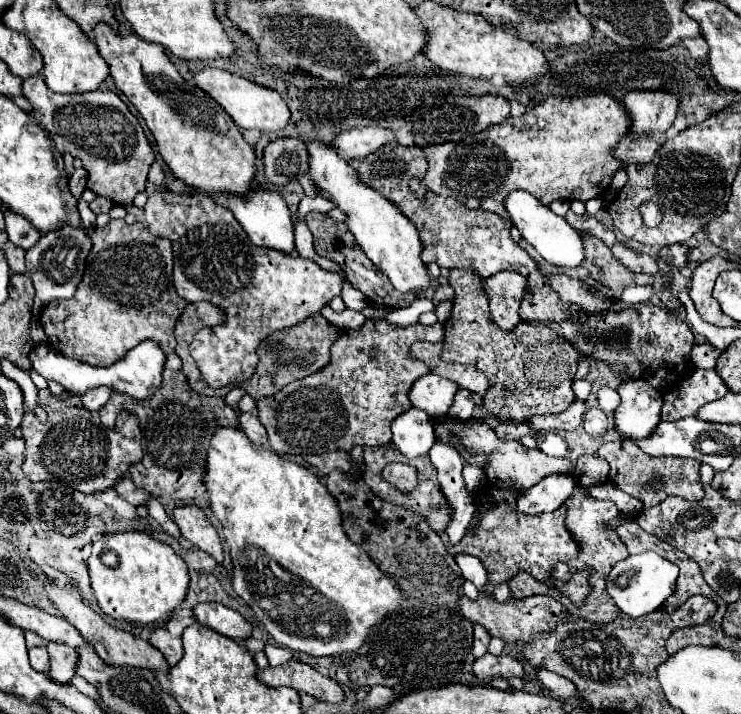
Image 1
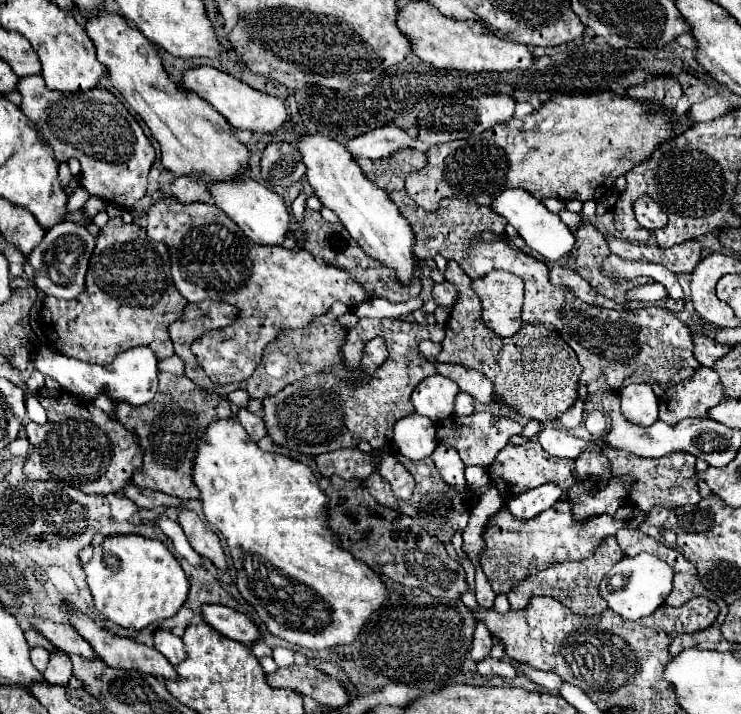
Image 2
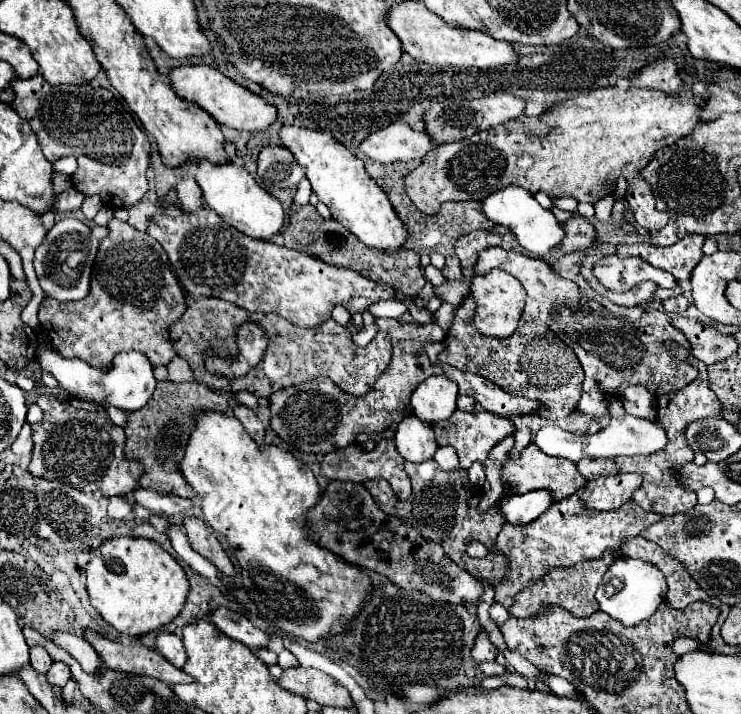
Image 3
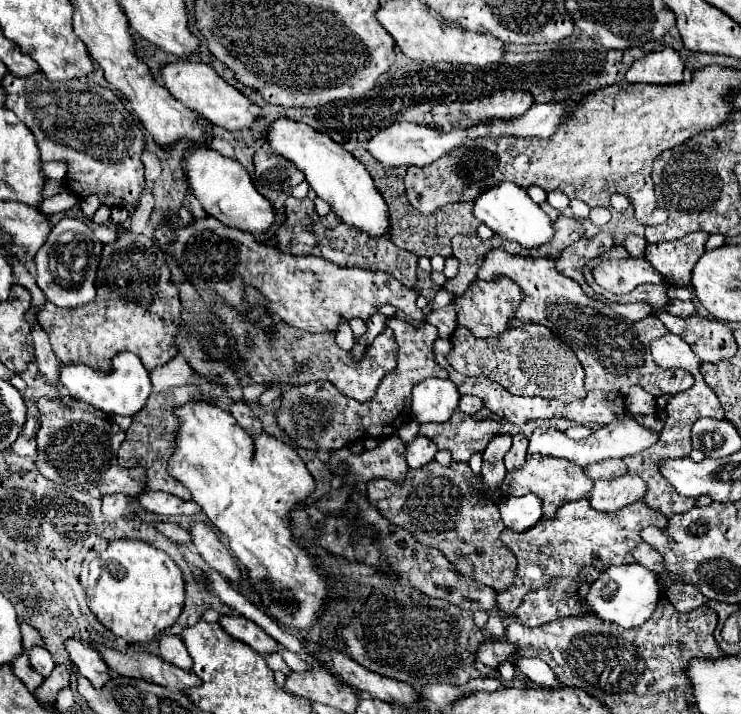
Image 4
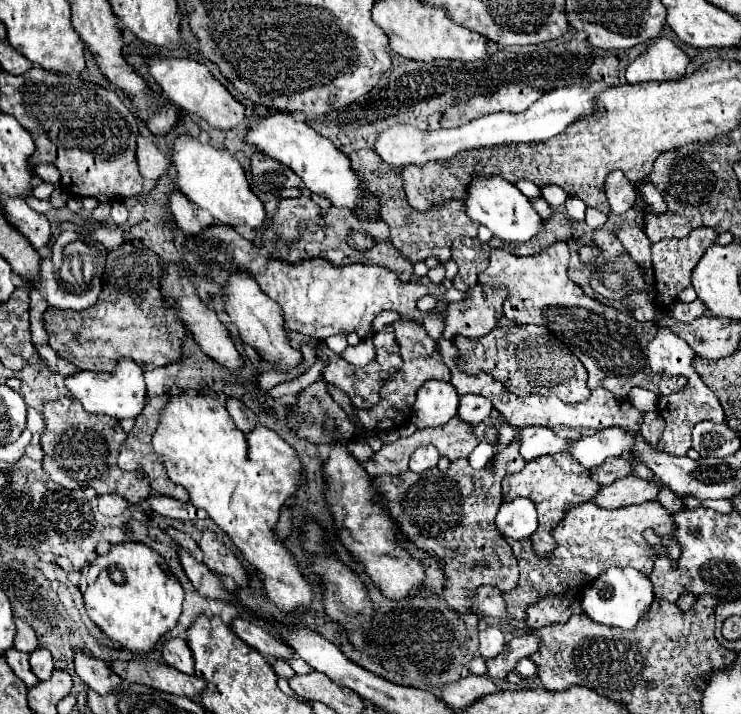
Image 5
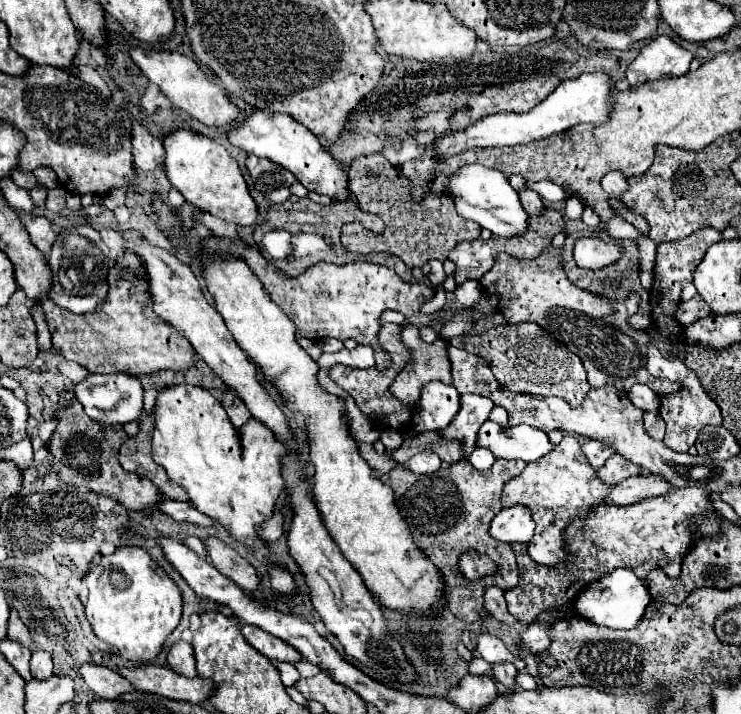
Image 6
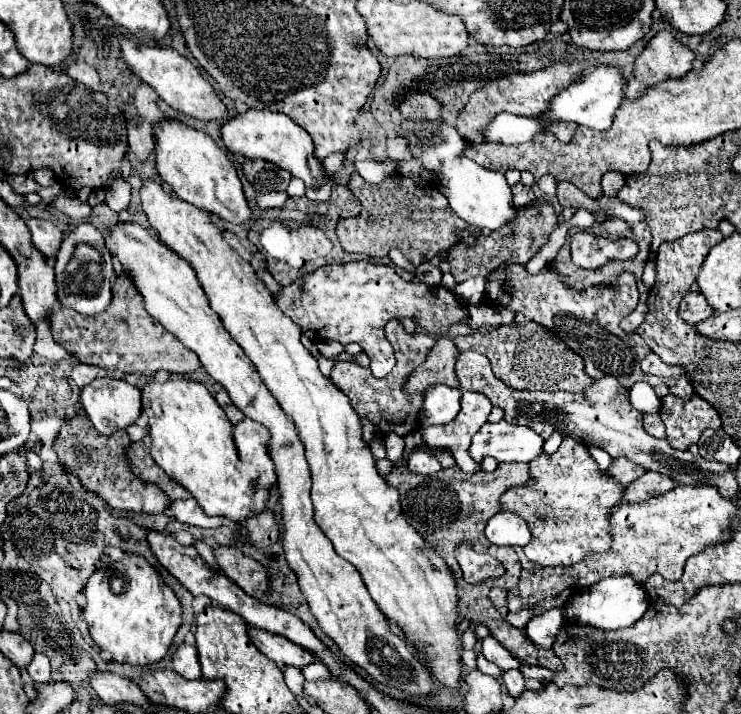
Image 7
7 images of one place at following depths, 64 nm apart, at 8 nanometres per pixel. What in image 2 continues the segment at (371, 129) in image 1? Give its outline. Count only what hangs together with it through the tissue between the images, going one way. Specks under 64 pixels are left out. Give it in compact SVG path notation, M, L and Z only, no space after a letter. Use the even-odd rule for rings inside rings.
M394 124L368 130L366 134L348 140L346 148L354 156L364 156L370 160L384 160L396 154L398 150L414 150L416 138L412 138L406 130L400 130Z

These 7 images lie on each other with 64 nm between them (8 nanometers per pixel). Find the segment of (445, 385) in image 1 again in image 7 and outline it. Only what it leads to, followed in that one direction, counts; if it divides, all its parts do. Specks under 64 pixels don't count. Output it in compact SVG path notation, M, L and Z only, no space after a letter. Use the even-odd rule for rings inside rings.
M444 384L428 386L424 392L424 412L420 412L422 426L450 424L460 412L460 390Z

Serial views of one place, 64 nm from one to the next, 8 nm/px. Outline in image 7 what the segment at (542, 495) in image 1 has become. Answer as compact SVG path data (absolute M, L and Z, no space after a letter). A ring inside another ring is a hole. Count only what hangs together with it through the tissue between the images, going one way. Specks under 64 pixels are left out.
M512 512L494 514L488 520L484 534L494 546L526 546L530 542L528 524Z

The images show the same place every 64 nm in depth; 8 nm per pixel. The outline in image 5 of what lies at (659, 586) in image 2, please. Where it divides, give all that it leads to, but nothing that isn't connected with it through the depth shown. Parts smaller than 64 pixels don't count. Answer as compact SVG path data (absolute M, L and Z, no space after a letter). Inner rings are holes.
M608 568L592 584L582 590L582 610L588 618L604 626L618 626L624 630L636 628L636 624L646 616L650 604L654 602L652 582L646 574L636 572L634 568Z

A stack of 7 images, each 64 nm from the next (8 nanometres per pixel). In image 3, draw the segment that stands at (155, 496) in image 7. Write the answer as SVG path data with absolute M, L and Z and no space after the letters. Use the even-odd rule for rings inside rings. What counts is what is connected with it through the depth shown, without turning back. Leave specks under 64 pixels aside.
M62 392L40 394L36 398L36 404L42 408L44 420L32 426L34 452L28 470L34 476L58 480L86 494L98 490L104 496L126 496L140 486L138 480L144 468L140 462L126 460L124 430L108 418L104 408L76 400Z

